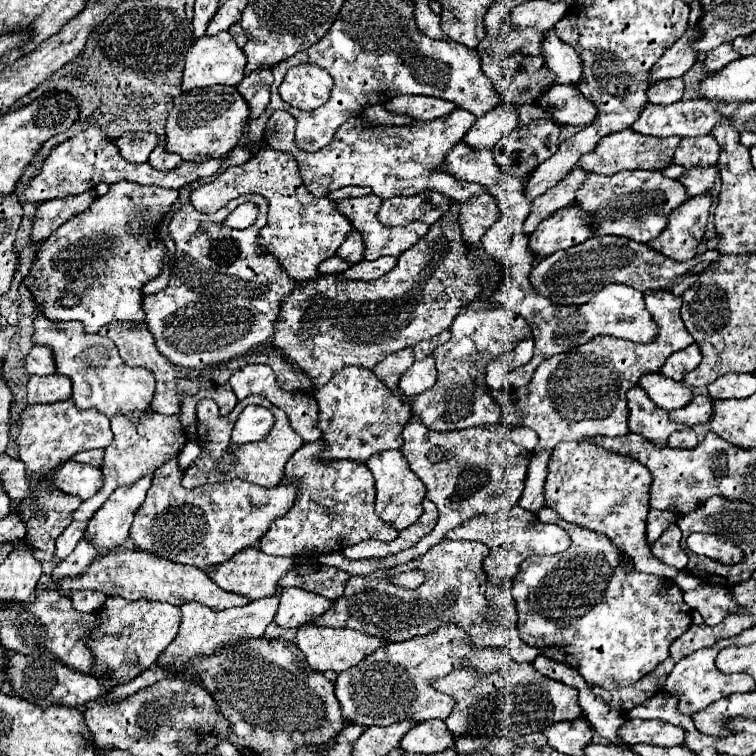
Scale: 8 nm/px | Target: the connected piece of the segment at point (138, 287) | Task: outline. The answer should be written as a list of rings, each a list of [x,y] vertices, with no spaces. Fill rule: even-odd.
[[[116,182],[104,196],[98,196],[92,206],[88,206],[82,214],[70,218],[60,228],[56,228],[40,246],[38,256],[32,264],[30,274],[24,278],[24,284],[32,292],[36,304],[48,320],[78,320],[84,324],[88,334],[98,332],[102,326],[110,322],[144,322],[142,310],[142,286],[154,280],[164,266],[166,248],[164,246],[148,246],[148,238],[142,238],[146,230],[152,230],[160,220],[168,214],[170,206],[178,202],[178,190],[166,190],[160,186],[142,186],[136,182]],[[64,292],[72,292],[80,296],[80,304],[74,308],[58,306],[58,298]]]

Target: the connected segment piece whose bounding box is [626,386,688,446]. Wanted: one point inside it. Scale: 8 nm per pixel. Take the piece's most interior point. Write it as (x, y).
(646, 419)

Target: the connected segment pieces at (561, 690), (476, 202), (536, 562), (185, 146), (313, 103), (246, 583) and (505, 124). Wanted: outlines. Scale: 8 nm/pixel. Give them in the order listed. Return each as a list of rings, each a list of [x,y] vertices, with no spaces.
[[[514,662],[506,670],[496,670],[490,676],[482,676],[482,674],[476,674],[474,670],[460,668],[460,670],[452,670],[444,678],[432,680],[432,684],[434,684],[434,688],[438,688],[440,692],[452,696],[455,700],[452,714],[444,720],[448,730],[454,736],[488,736],[488,738],[504,736],[508,740],[514,740],[516,736],[522,736],[522,734],[542,732],[552,722],[576,720],[576,718],[582,716],[582,708],[578,704],[576,688],[566,686],[566,684],[556,682],[556,680],[550,680],[546,676],[540,676],[540,672],[536,672],[532,668],[532,664],[518,664],[518,662]]]
[[[484,192],[484,196],[476,196],[468,200],[468,204],[462,204],[462,210],[458,214],[458,224],[462,228],[462,240],[468,246],[468,250],[480,248],[482,236],[498,220],[498,216],[500,210],[492,194]]]
[[[542,508],[536,516],[540,522],[562,526],[572,538],[572,544],[566,552],[560,552],[556,556],[532,556],[522,564],[512,588],[518,610],[520,638],[526,644],[538,648],[544,656],[576,668],[590,686],[616,690],[630,686],[642,676],[650,674],[660,662],[668,658],[670,644],[692,624],[692,614],[684,604],[682,592],[674,580],[640,574],[636,570],[628,572],[626,556],[618,552],[616,546],[606,540],[606,536],[564,522],[552,508]]]
[[[212,86],[180,94],[166,118],[166,152],[178,154],[182,160],[204,162],[226,156],[240,140],[248,120],[248,104],[234,86]]]
[[[308,64],[290,68],[278,92],[284,102],[298,110],[316,110],[322,106],[332,90],[332,78],[322,68]]]
[[[246,548],[242,552],[238,552],[236,556],[232,556],[232,560],[218,564],[216,568],[212,568],[208,572],[208,576],[226,592],[234,592],[234,594],[244,594],[250,600],[258,600],[258,598],[266,598],[266,596],[274,596],[276,594],[276,584],[278,580],[292,570],[296,564],[292,558],[284,558],[284,556],[268,556],[264,552],[260,552],[258,548]]]
[[[502,104],[500,108],[494,108],[492,112],[486,112],[484,116],[476,118],[474,126],[464,136],[464,142],[472,148],[494,148],[494,144],[500,142],[508,132],[514,130],[518,124],[516,108]]]

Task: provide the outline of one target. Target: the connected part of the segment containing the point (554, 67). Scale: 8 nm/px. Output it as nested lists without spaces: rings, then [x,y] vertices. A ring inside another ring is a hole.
[[[548,30],[544,34],[544,44],[542,44],[542,56],[548,62],[548,68],[556,74],[554,84],[572,84],[576,86],[582,78],[582,60],[570,48],[564,44],[554,30]]]

